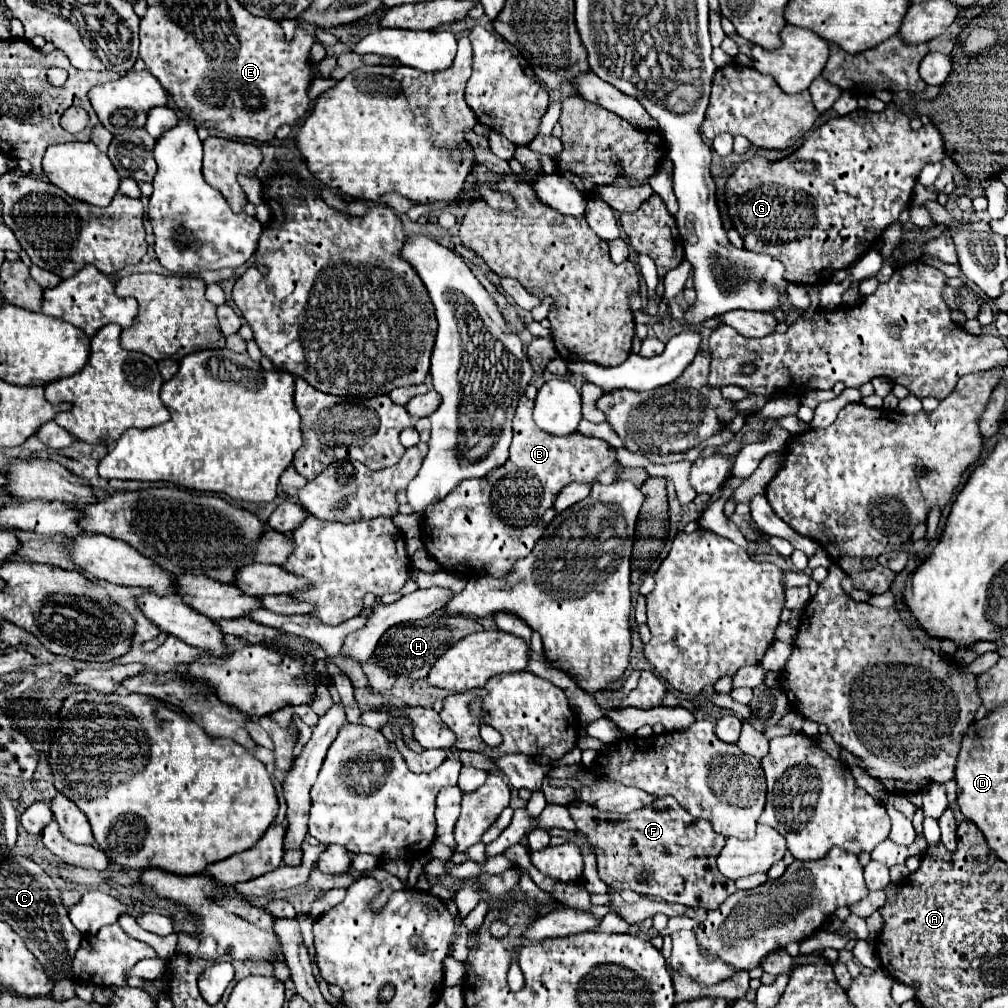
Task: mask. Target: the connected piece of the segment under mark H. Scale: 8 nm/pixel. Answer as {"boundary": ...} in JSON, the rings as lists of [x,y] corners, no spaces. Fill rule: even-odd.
{"boundary":[[[433,614],[419,622],[397,624],[381,636],[381,640],[373,652],[373,660],[375,660],[375,664],[379,664],[381,668],[385,668],[391,674],[405,676],[407,680],[419,680],[419,678],[427,676],[429,668],[449,646],[453,646],[463,636],[479,632],[479,630],[483,630],[481,624],[477,620],[473,620],[471,616],[465,618],[465,616],[447,616],[447,614]]]}

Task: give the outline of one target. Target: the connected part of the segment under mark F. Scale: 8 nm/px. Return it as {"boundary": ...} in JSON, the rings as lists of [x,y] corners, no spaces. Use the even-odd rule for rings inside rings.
{"boundary":[[[669,796],[657,798],[649,808],[629,812],[629,814],[601,812],[593,808],[593,804],[575,800],[569,806],[569,814],[575,820],[577,830],[587,834],[591,844],[595,846],[599,878],[613,890],[633,890],[645,896],[655,896],[659,900],[673,900],[683,906],[693,906],[693,908],[701,906],[705,910],[719,908],[719,904],[723,904],[727,896],[737,892],[735,882],[725,878],[715,864],[721,848],[725,846],[725,836],[713,832],[707,820],[695,818],[683,808],[679,808],[677,800]]]}

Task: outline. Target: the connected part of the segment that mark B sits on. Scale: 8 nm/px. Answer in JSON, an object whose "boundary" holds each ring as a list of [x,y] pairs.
{"boundary":[[[521,396],[513,418],[513,444],[509,460],[485,478],[461,482],[445,500],[427,508],[421,526],[421,540],[443,570],[457,576],[509,576],[513,564],[525,558],[545,532],[543,514],[553,506],[557,494],[571,482],[595,484],[597,476],[619,466],[617,480],[629,480],[641,488],[649,474],[645,468],[621,468],[615,448],[605,440],[579,432],[573,436],[551,436],[537,428],[531,416],[531,400]]]}

